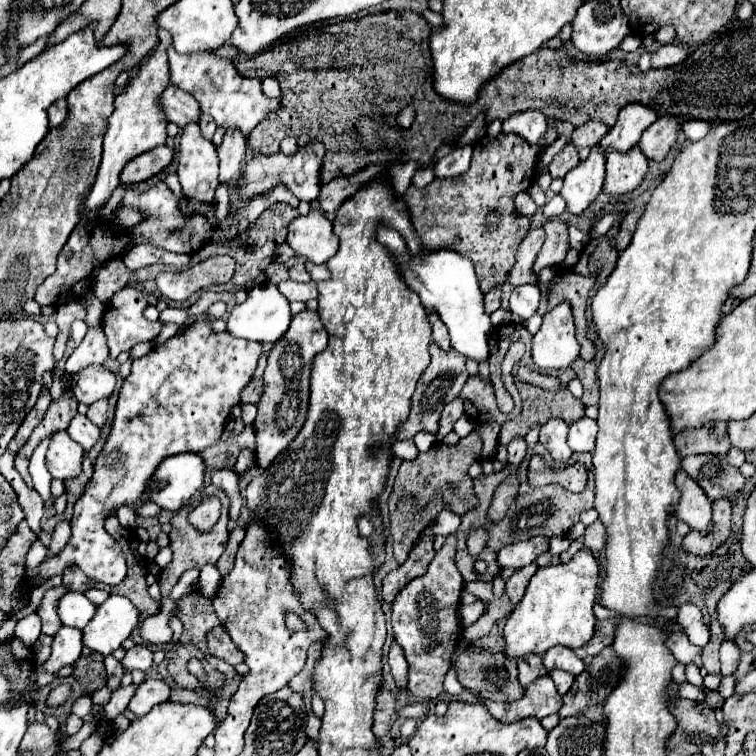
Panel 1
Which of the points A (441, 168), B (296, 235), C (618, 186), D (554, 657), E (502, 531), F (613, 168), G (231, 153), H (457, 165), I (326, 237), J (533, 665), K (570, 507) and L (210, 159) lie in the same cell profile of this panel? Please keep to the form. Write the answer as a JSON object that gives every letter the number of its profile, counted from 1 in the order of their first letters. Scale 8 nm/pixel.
{"A":1,"B":2,"C":3,"D":4,"E":5,"F":3,"G":6,"H":1,"I":2,"J":7,"K":5,"L":8}

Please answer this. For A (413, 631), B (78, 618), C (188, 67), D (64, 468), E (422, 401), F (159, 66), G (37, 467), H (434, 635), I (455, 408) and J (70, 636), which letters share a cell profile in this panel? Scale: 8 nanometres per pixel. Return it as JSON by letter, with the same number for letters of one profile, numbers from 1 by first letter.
{"A":1,"B":2,"C":3,"D":4,"E":5,"F":6,"G":7,"H":1,"I":8,"J":9}

